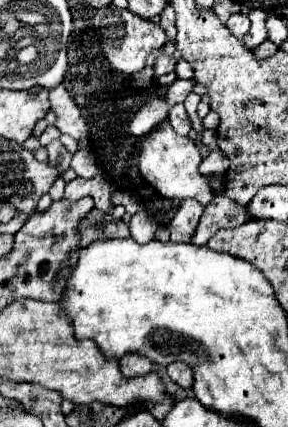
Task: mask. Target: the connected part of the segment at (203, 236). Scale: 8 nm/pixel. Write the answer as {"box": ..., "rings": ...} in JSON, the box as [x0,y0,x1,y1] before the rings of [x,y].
{"box":[191,193,249,245],"rings":[[[215,193],[213,203],[209,203],[209,207],[205,207],[203,217],[197,225],[197,231],[193,233],[191,243],[195,245],[205,245],[217,229],[221,227],[239,227],[241,223],[249,221],[245,207],[227,199],[223,193]]]}

